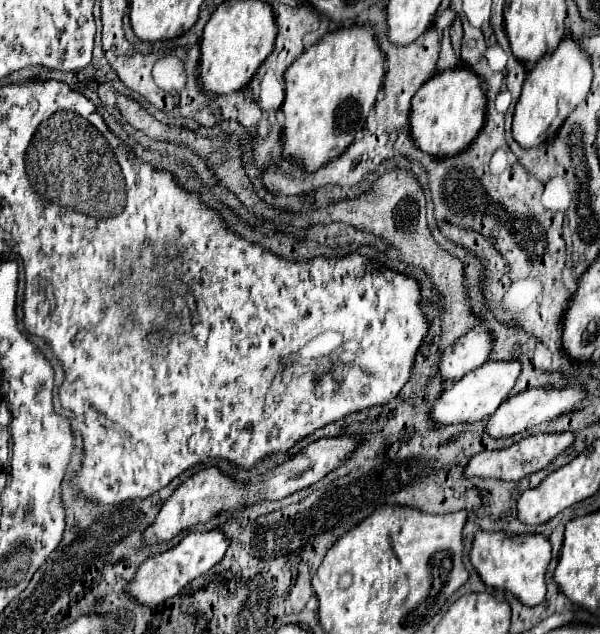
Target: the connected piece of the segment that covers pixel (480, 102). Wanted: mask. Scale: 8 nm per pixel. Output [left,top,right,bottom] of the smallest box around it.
[410,66,486,156]

